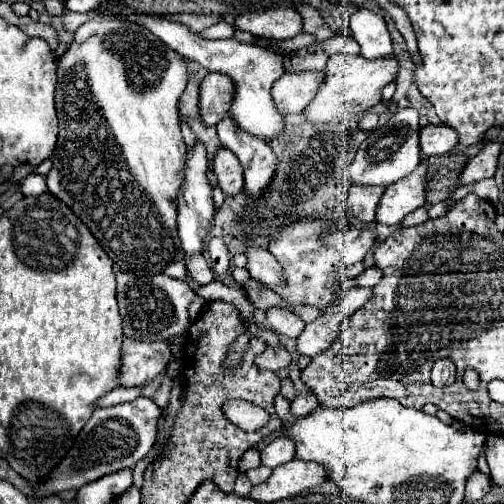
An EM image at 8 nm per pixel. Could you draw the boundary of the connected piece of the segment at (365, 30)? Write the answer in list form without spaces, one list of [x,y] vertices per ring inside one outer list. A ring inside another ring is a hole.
[[[359,9],[351,17],[351,31],[365,59],[391,59],[395,55],[391,35],[381,15]]]

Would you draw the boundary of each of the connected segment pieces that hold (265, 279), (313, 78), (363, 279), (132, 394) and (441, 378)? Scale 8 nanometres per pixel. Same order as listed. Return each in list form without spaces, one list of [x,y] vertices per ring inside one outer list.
[[[247,247],[245,255],[249,257],[247,271],[251,273],[251,277],[255,277],[271,289],[283,283],[283,267],[279,267],[279,261],[269,251],[263,251],[261,247]]]
[[[323,71],[283,73],[281,79],[273,83],[271,89],[271,97],[277,111],[281,111],[283,117],[301,113],[315,97],[319,85],[323,83],[323,77],[325,77]]]
[[[369,267],[361,275],[355,277],[355,285],[357,287],[373,287],[375,283],[379,283],[379,279],[381,279],[381,271],[377,267]]]
[[[119,387],[119,389],[113,389],[109,391],[107,395],[103,395],[95,405],[93,409],[97,407],[107,407],[107,405],[117,405],[117,403],[123,403],[123,401],[133,401],[141,395],[141,389],[139,387],[133,387],[133,389],[125,389],[125,387]]]
[[[439,359],[435,365],[433,365],[433,371],[431,371],[431,379],[433,379],[433,385],[435,387],[447,387],[455,381],[455,365],[449,361],[449,359]]]

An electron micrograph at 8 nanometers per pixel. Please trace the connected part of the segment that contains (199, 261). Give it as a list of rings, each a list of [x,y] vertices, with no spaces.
[[[193,255],[193,259],[189,261],[185,261],[183,259],[183,263],[185,263],[185,267],[187,267],[187,273],[191,273],[191,277],[199,283],[199,285],[207,285],[207,283],[211,283],[215,277],[213,277],[213,271],[211,271],[211,267],[209,267],[209,263],[207,263],[207,259],[205,257],[201,257],[201,255]]]

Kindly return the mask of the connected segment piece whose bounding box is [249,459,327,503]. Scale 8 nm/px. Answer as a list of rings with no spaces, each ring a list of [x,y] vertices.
[[[293,459],[281,467],[275,467],[271,477],[253,487],[249,495],[261,503],[273,503],[299,495],[301,491],[317,487],[323,481],[327,481],[327,469],[321,463]]]

